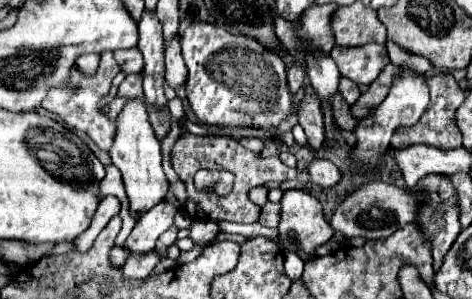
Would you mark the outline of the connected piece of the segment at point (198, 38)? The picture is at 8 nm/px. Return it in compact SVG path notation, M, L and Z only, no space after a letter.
M192 24L180 36L180 44L188 68L188 102L202 124L272 132L294 112L284 62L254 38L234 36L212 24Z

